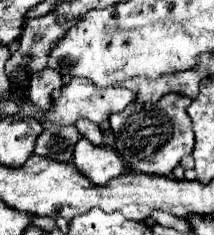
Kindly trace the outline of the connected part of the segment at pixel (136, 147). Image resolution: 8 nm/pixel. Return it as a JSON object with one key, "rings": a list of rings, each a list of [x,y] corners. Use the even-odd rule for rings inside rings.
{"rings":[[[166,94],[156,104],[128,104],[122,112],[110,118],[110,126],[116,136],[116,150],[122,160],[140,174],[170,176],[184,156],[194,150],[194,132],[186,106],[192,100],[182,94]]]}

